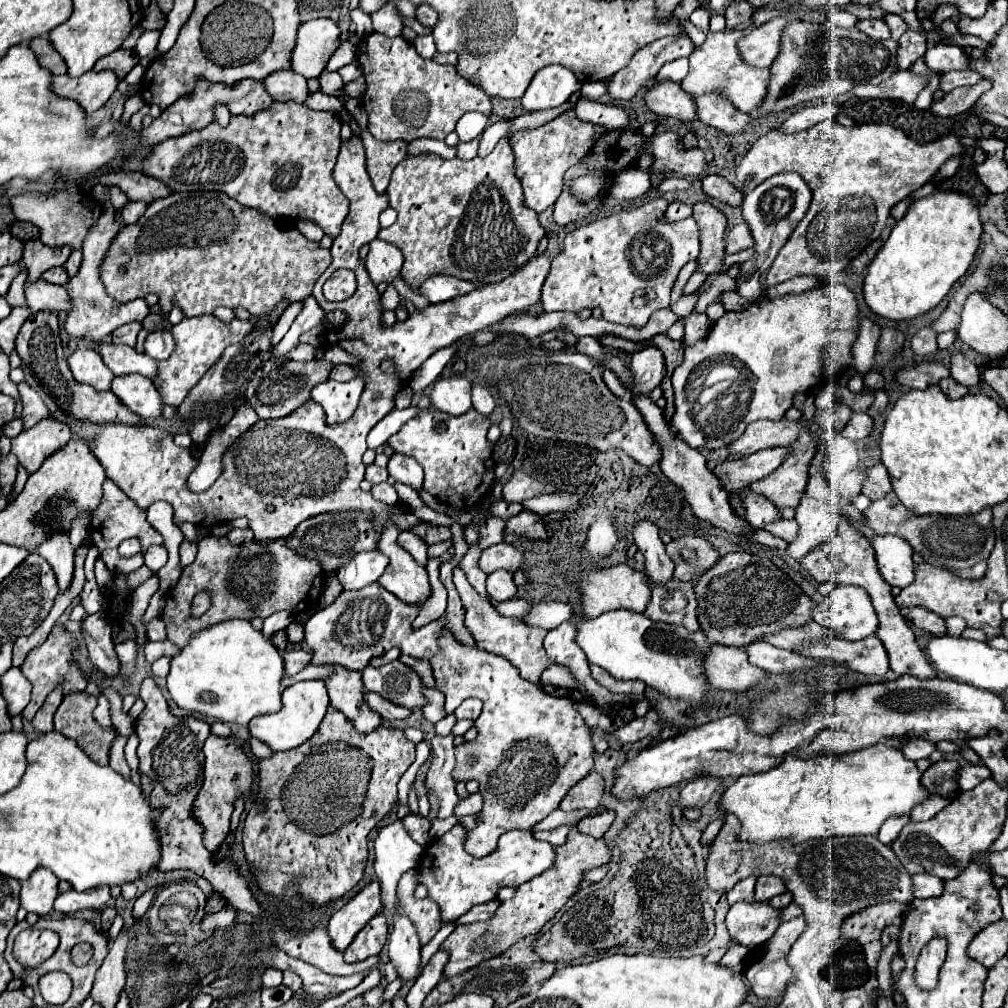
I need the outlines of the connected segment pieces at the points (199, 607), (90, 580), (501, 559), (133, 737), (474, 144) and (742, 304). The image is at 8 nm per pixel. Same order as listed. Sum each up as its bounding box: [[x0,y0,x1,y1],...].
[[190,590,212,618],[80,546,102,614],[480,544,524,574],[124,733,140,786],[458,138,479,160],[719,291,752,312]]

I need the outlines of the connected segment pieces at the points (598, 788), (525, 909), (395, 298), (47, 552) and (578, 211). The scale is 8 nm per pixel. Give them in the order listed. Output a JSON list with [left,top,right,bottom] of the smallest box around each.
[[560,772,604,812],[440,830,610,976],[382,284,400,310],[36,534,74,594],[554,194,600,226]]

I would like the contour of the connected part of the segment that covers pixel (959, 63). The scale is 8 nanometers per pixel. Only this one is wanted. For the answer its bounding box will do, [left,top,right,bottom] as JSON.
[926,44,970,72]

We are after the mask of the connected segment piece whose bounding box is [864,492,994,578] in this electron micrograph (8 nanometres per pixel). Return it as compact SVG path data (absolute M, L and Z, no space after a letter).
M888 492L886 498L876 500L864 510L866 526L874 528L878 534L894 534L904 538L914 552L918 552L924 562L936 564L938 568L952 570L954 576L962 578L980 578L986 570L986 560L994 548L994 528L990 508L974 516L916 516L910 512L894 492Z

